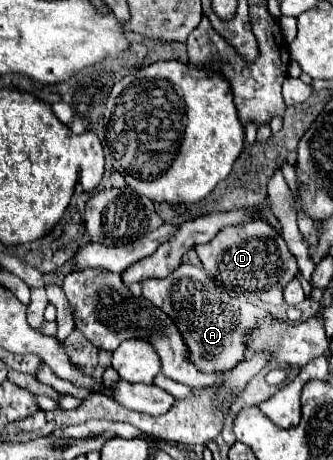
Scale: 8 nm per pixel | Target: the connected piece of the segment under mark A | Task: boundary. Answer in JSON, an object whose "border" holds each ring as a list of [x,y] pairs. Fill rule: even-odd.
{"border":[[[182,263],[180,269],[170,273],[166,279],[146,279],[142,283],[142,295],[172,317],[178,331],[182,331],[180,335],[190,351],[190,361],[202,373],[232,371],[240,361],[244,361],[246,335],[260,319],[276,319],[272,313],[246,299],[230,297],[204,269],[186,263]]]}

